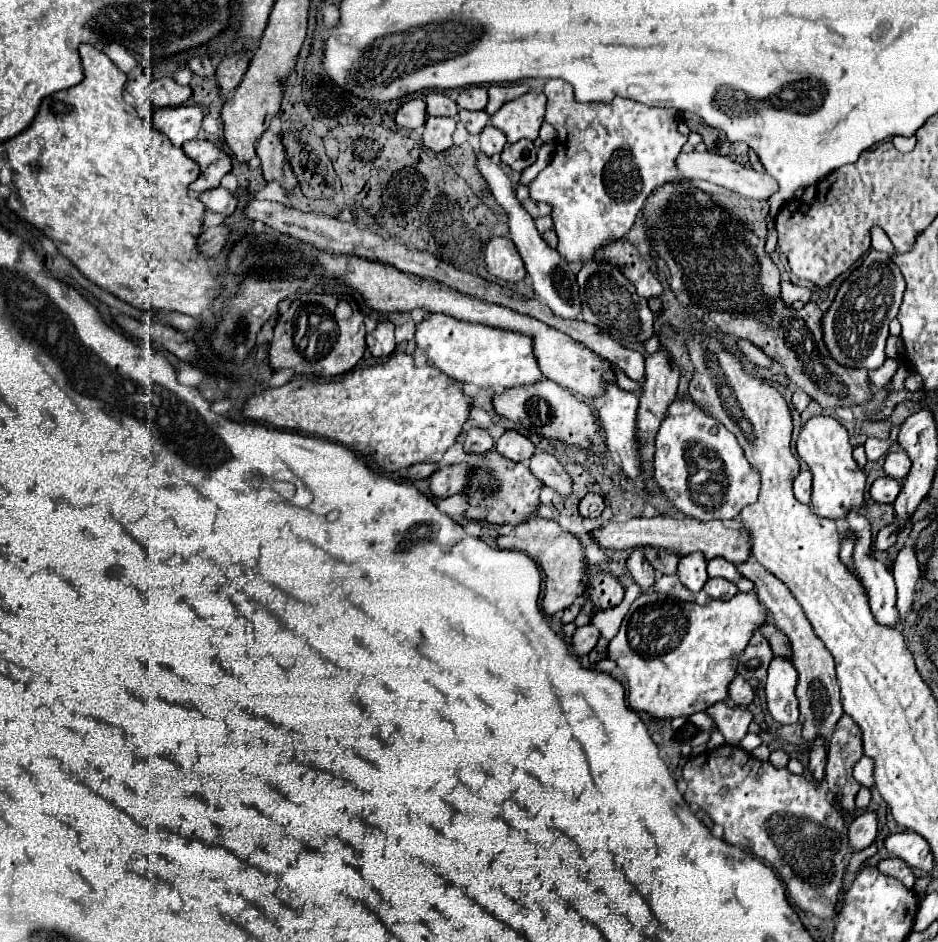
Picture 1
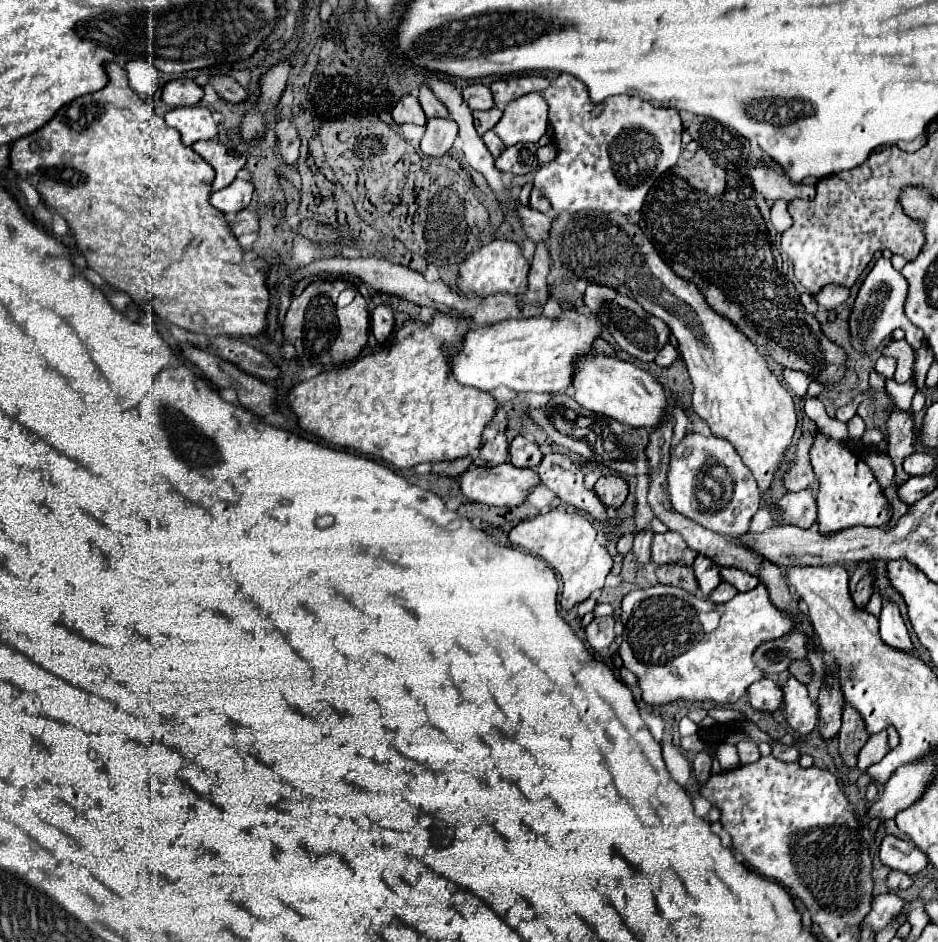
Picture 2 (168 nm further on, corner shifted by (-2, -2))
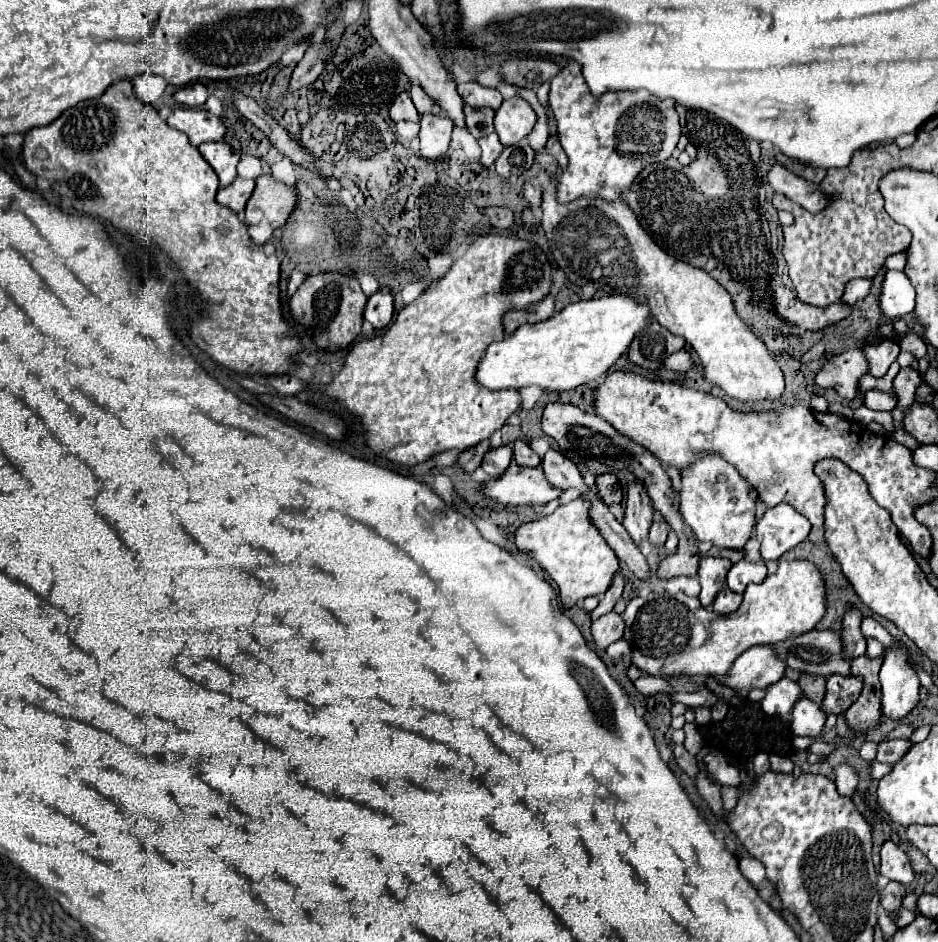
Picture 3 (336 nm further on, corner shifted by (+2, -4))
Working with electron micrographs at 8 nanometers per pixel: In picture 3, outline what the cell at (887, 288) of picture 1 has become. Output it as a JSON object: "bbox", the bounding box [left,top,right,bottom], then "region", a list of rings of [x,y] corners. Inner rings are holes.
{"bbox":[877,270,915,322],"region":[[[887,270],[883,284],[881,284],[881,294],[877,298],[877,306],[887,322],[895,322],[915,308],[915,288],[907,280],[903,272],[897,270]]]}

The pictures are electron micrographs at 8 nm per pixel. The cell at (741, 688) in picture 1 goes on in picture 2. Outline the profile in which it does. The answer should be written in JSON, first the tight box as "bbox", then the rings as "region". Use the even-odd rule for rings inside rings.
{"bbox":[749,678,783,712],"region":[[[763,678],[749,686],[749,702],[755,710],[775,712],[783,706],[783,690],[769,678]]]}

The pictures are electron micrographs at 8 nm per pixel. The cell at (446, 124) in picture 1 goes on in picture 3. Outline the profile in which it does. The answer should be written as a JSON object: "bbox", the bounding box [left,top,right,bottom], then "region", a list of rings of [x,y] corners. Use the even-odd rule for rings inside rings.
{"bbox":[419,114,453,158],"region":[[[423,114],[421,116],[421,130],[419,130],[421,156],[423,158],[443,156],[449,148],[451,132],[453,132],[453,122],[449,118]]]}

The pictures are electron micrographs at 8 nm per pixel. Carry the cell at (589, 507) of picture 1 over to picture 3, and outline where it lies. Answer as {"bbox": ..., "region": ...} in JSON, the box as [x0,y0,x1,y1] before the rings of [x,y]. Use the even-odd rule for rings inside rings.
{"bbox":[597,474,623,504],"region":[[[601,474],[597,476],[597,490],[599,490],[599,496],[603,498],[605,504],[619,504],[621,498],[623,498],[623,492],[621,492],[621,484],[617,480],[617,476],[613,474]]]}

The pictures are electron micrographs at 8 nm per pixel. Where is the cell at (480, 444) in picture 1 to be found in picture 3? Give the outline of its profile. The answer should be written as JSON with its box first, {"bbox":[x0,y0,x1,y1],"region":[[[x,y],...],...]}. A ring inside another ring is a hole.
{"bbox":[481,446,513,478],"region":[[[499,446],[499,448],[493,448],[493,450],[489,450],[489,452],[485,454],[485,458],[483,458],[483,462],[481,462],[481,468],[483,468],[491,478],[495,478],[495,476],[501,476],[501,474],[507,470],[511,458],[513,458],[511,446]]]}

